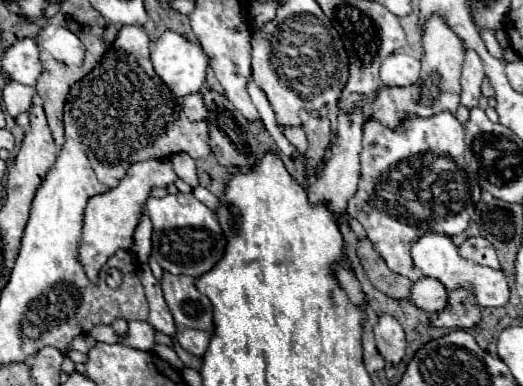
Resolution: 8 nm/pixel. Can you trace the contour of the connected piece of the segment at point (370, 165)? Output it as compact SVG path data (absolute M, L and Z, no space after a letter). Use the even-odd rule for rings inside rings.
M448 111L432 115L432 119L414 115L396 131L376 121L366 121L360 163L360 185L348 203L348 215L362 223L368 239L392 271L412 281L422 279L424 275L410 257L412 243L426 231L436 229L436 233L444 233L444 211L464 211L466 229L480 199L480 187L464 161L464 127ZM462 199L466 199L464 205L460 203Z

